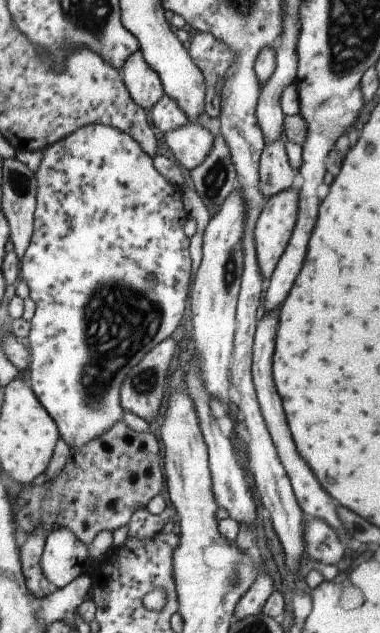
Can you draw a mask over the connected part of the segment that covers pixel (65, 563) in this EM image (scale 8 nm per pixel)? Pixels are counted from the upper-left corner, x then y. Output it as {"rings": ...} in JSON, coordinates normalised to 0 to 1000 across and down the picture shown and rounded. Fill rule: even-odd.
{"rings":[[[142,836],[121,847],[105,875],[105,902],[145,929],[179,924],[234,896],[229,867],[184,836]]]}

